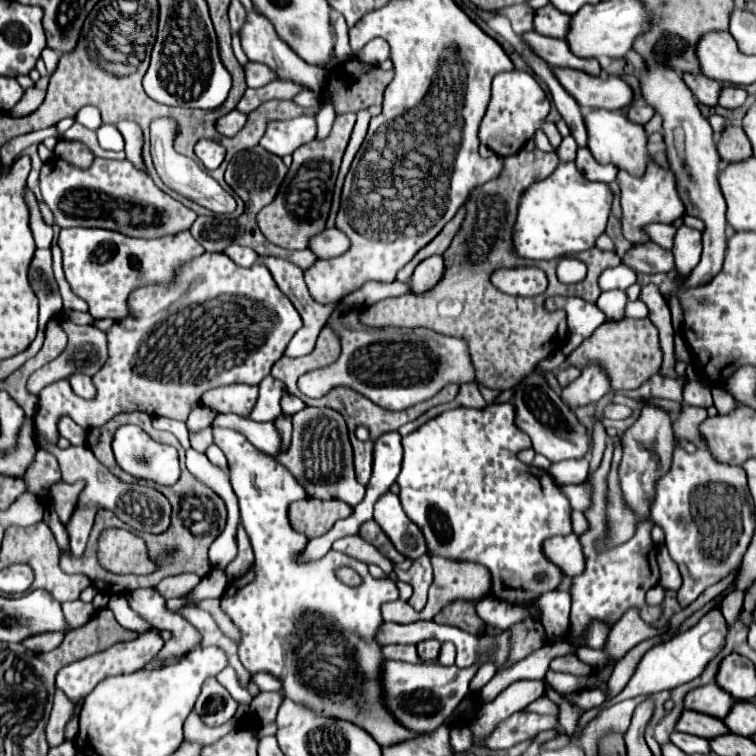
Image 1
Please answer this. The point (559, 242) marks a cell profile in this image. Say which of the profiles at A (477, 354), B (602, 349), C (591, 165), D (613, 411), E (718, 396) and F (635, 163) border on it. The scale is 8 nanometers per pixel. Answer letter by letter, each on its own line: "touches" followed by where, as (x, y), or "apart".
A: touches (517, 212)
B: apart
C: touches (586, 177)
D: apart
E: apart
F: apart

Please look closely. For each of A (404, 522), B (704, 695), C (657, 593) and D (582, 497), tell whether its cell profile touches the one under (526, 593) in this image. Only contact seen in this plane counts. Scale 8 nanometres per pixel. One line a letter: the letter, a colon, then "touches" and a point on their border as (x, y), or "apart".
A: touches (407, 515)
B: apart
C: apart
D: touches (565, 496)

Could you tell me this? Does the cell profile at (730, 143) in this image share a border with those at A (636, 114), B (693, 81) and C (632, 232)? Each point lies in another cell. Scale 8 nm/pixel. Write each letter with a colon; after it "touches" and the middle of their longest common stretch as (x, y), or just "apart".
A: touches (650, 105)
B: touches (689, 89)
C: touches (677, 190)

